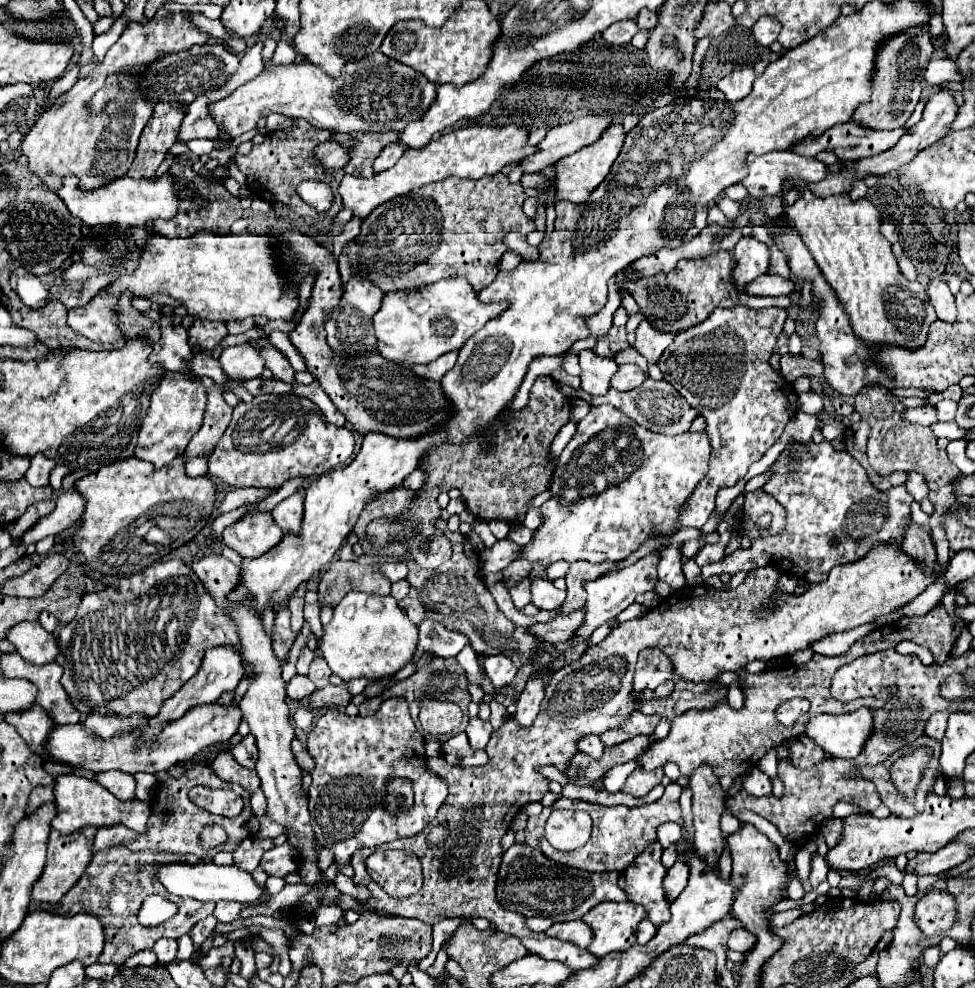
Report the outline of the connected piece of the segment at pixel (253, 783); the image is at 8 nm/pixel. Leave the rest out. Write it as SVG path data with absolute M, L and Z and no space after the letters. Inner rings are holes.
M219 753L213 761L211 761L211 769L213 773L227 783L237 783L241 785L245 791L249 791L249 795L253 795L255 791L259 791L259 781L257 781L257 771L255 769L247 769L243 765L239 765L231 753Z

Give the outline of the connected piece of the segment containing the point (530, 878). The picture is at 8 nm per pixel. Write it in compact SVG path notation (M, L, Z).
M513 845L503 853L503 861L497 877L497 901L525 917L549 917L551 921L573 921L583 919L583 915L603 901L627 901L625 891L619 889L619 871L609 871L589 879L589 889L583 891L583 869L567 869L553 863L541 853L533 851L529 845Z

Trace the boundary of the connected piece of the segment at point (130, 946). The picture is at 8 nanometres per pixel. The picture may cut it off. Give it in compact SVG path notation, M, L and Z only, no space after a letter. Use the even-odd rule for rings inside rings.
M111 847L105 851L99 851L97 855L93 855L91 859L93 863L89 865L89 871L85 871L81 875L81 879L77 881L77 885L73 885L73 889L61 899L61 907L71 911L75 909L75 913L93 913L101 919L103 927L109 931L109 939L107 945L103 949L103 955L99 957L99 963L115 963L121 965L129 955L133 955L135 951L141 949L151 949L155 945L155 941L167 937L167 939L177 939L179 935L189 933L189 929L209 917L215 909L215 903L201 903L201 901L193 901L189 897L173 897L171 901L179 907L179 913L169 919L167 923L161 923L159 927L143 927L137 921L137 911L141 907L141 903L145 901L147 895L159 893L165 895L165 887L153 877L153 873L149 873L149 869L155 869L157 865L163 863L173 863L173 861L185 861L183 855L175 855L175 857L165 857L159 853L151 853L151 851L129 851L125 847ZM105 957L113 957L113 961L103 961Z

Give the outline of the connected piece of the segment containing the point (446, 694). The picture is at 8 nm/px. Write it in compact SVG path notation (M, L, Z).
M435 657L433 661L431 661L431 659L429 659L429 661L423 661L421 667L419 667L411 677L407 677L407 679L399 681L397 685L389 687L387 691L383 691L383 695L379 695L379 697L375 697L375 699L371 699L371 701L363 701L363 703L359 705L359 715L363 715L363 717L365 717L365 715L373 715L385 699L401 697L401 699L405 699L405 701L409 703L411 717L413 717L413 721L417 723L417 727L419 727L419 717L417 717L417 715L419 715L421 705L423 705L425 699L433 699L433 701L453 701L455 705L461 707L461 711L463 711L463 715L465 715L465 719L467 719L467 705L469 705L469 701L471 701L471 695L469 695L469 689L467 689L467 687L469 687L467 675L465 675L463 667L457 663L455 657L453 657L453 659Z

